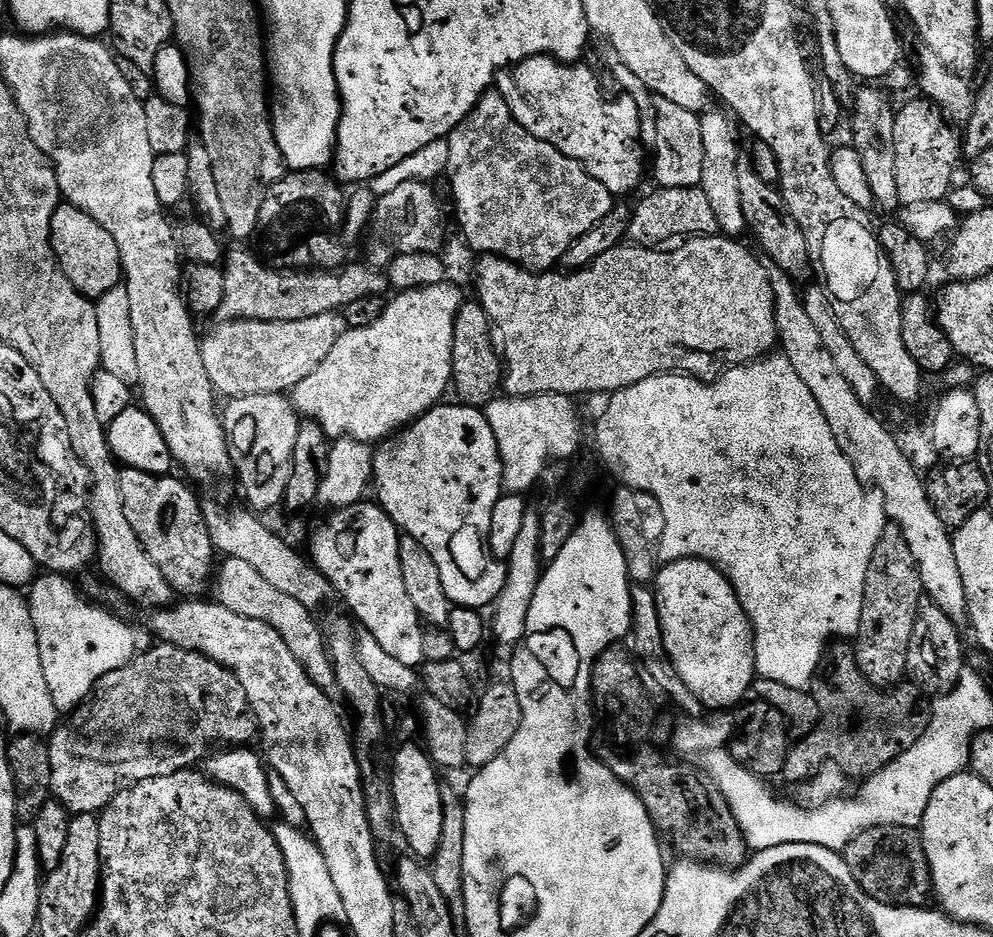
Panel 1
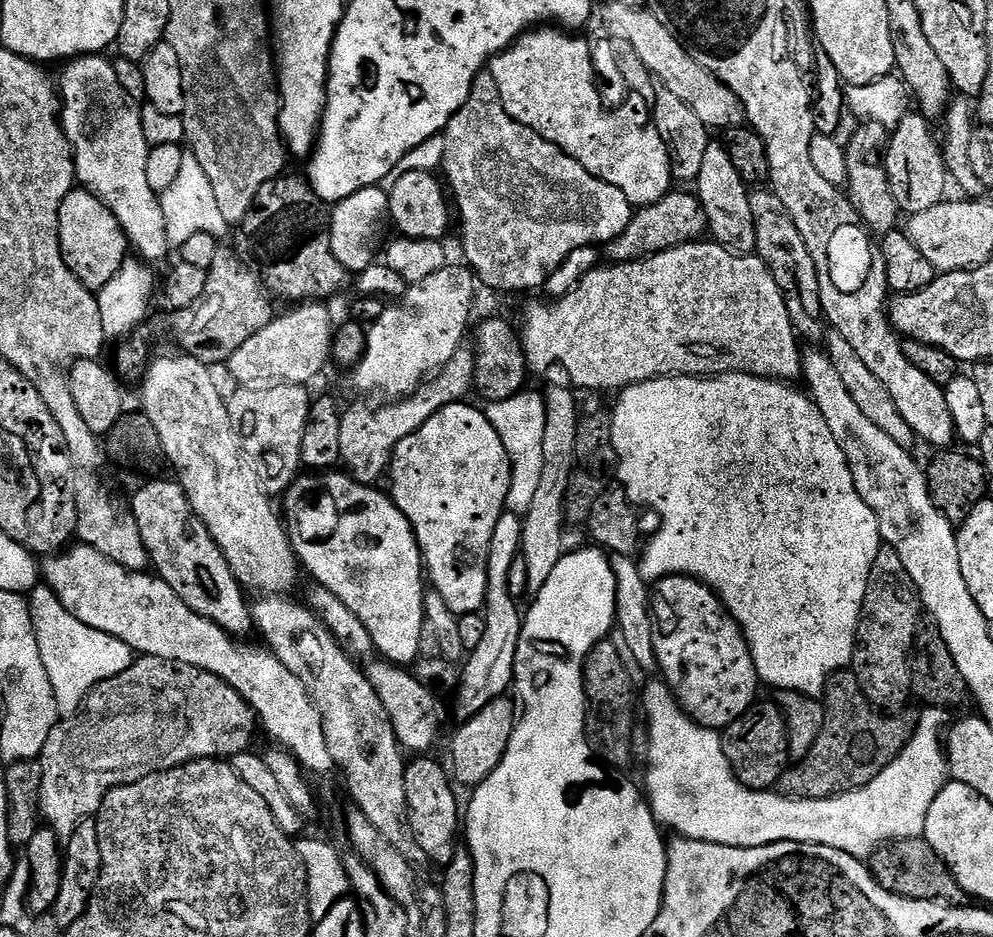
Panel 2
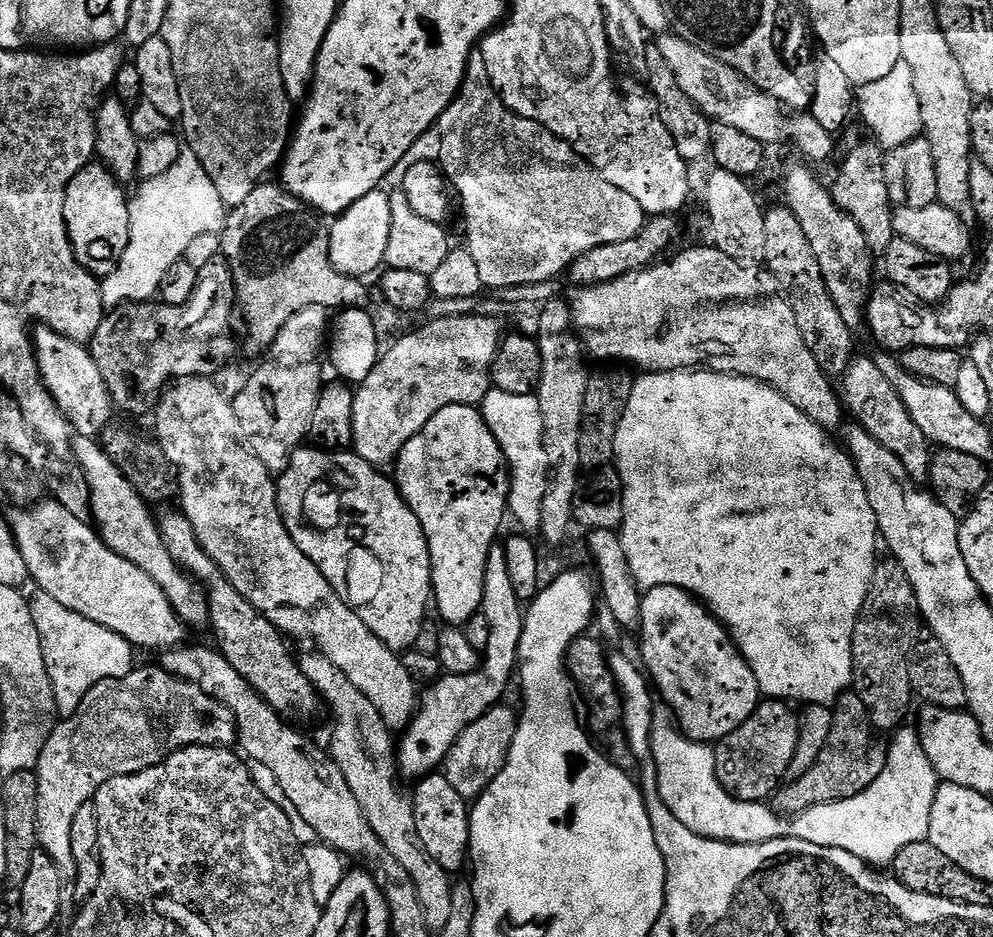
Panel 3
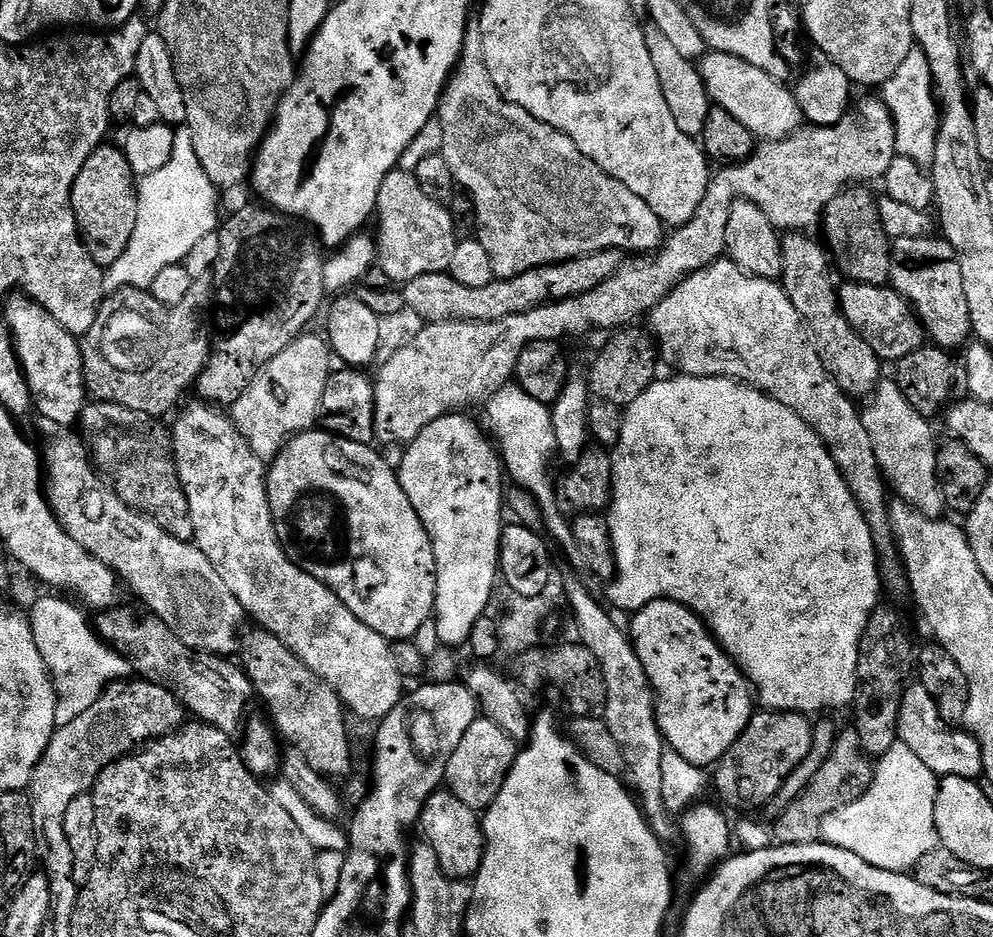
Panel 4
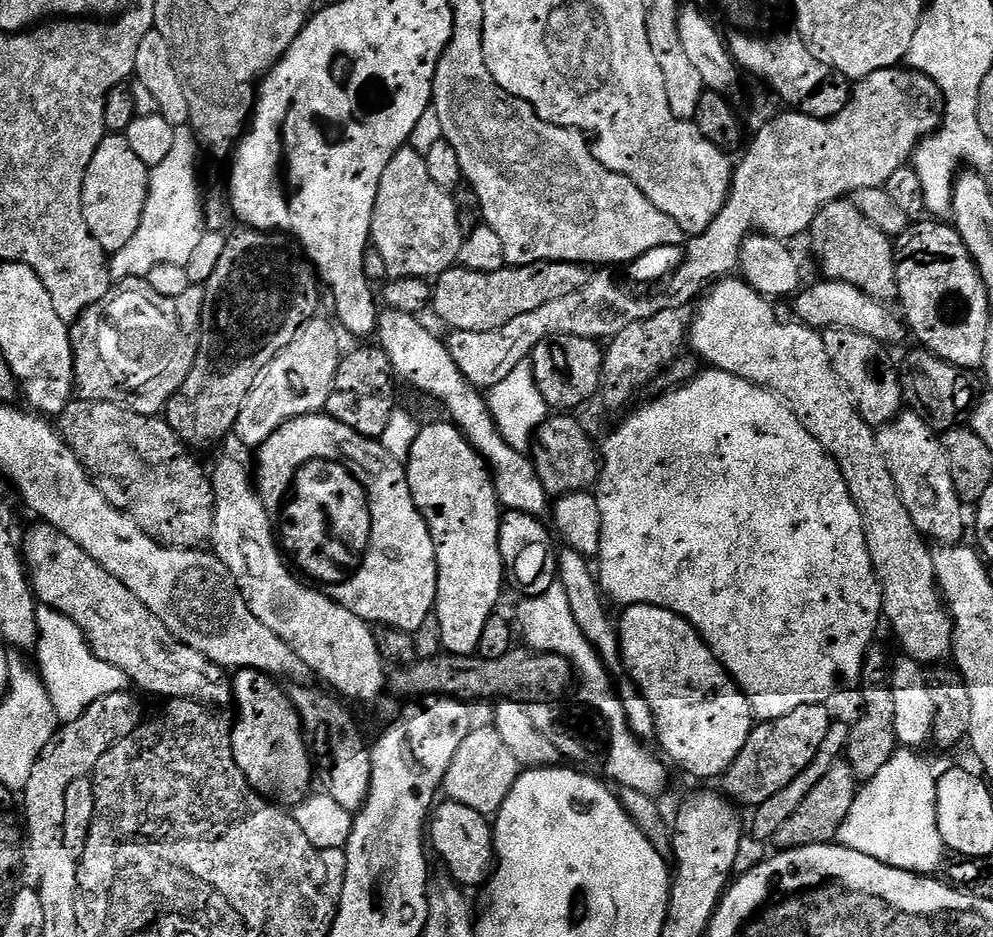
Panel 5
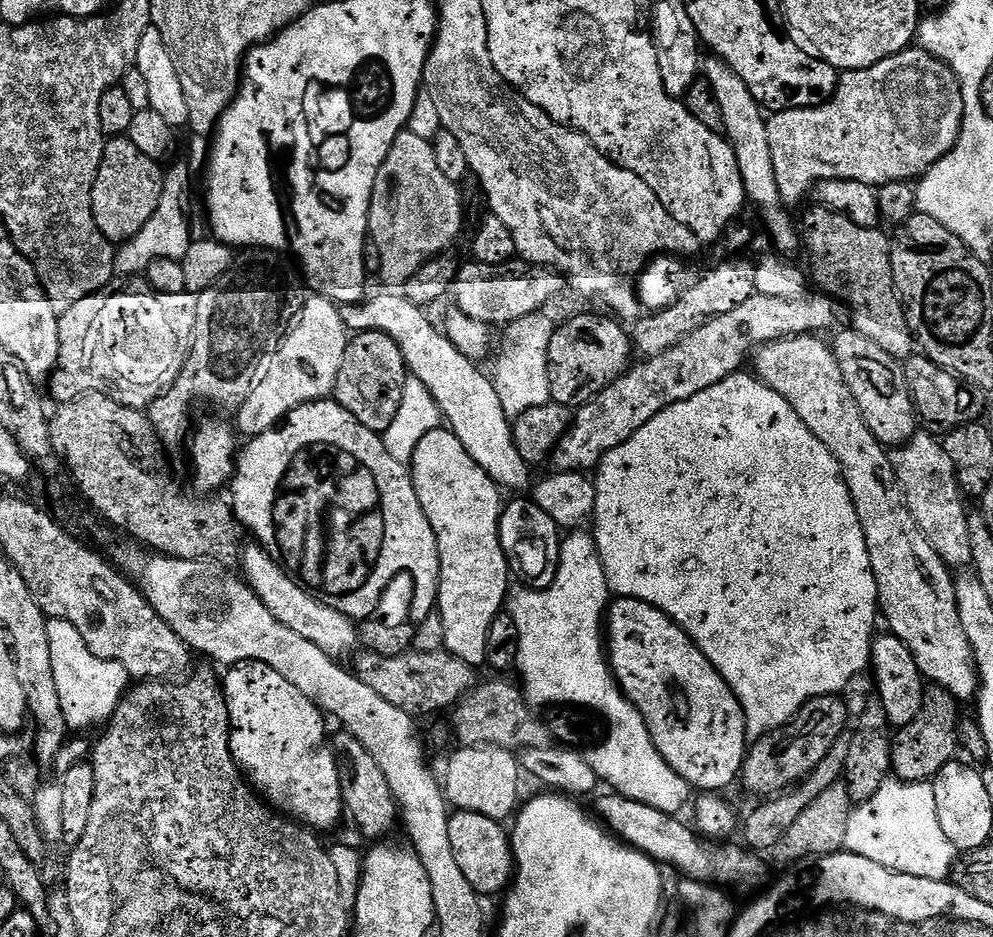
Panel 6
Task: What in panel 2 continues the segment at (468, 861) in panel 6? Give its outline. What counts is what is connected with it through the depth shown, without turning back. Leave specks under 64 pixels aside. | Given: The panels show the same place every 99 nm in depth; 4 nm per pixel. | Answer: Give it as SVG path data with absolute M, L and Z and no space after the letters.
M428 754L407 761L404 778L406 784L406 802L408 803L408 821L412 827L418 846L433 865L446 866L456 853L458 841L456 831L462 828L462 808L456 805L456 792L449 773Z

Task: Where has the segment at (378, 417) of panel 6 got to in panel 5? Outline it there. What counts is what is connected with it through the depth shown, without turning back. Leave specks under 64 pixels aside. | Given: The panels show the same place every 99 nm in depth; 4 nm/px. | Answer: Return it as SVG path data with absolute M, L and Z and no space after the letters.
M356 348L340 361L328 399L327 415L350 426L350 430L358 434L379 438L390 423L392 413L398 408L396 384L398 385L398 380L392 371L392 363L383 348Z

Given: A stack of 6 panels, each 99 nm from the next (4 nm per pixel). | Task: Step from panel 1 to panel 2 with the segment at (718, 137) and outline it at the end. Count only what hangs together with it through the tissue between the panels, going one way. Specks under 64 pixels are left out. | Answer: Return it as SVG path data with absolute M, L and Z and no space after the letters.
M710 142L706 146L706 154L702 158L702 170L694 181L694 188L699 195L700 205L704 207L710 236L712 232L711 239L727 248L729 252L755 253L756 227L754 214L750 214L750 188L744 183L738 170L734 170L734 162L730 162L730 154L723 143Z

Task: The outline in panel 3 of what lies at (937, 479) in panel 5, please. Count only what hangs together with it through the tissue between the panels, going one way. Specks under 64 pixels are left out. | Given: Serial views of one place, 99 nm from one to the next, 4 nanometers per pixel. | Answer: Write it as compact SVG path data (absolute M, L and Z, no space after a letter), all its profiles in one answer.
M857 355L844 371L842 383L842 403L851 419L866 429L878 442L882 442L886 450L893 452L916 481L927 481L933 445L926 438L926 434L918 430L914 418L910 418L910 410L906 410L902 398L898 398L898 390L894 390L894 386L890 386L889 380L886 379L886 374L878 370L875 359L871 355Z

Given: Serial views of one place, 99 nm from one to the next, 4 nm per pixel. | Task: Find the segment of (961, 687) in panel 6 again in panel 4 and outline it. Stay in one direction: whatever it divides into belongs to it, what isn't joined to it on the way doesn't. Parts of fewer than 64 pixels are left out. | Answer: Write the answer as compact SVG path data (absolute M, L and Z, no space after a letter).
M721 258L690 274L672 288L670 294L666 294L666 298L662 298L662 302L658 302L658 306L654 306L647 314L646 322L658 345L659 359L676 368L672 370L686 376L726 376L729 380L747 384L782 402L782 406L794 410L802 422L816 431L834 458L842 478L850 486L866 518L866 526L870 526L883 583L892 588L905 587L906 573L903 563L897 559L898 548L893 540L892 523L888 517L890 490L884 473L878 466L878 458L874 458L870 434L866 434L866 426L862 426L861 409L852 405L855 404L853 397L847 396L838 382L834 382L826 366L822 366L822 358L818 358L818 350L812 345L812 337L808 335L804 319L798 310L794 310L794 302L790 302L785 294L783 283L751 276L731 258Z

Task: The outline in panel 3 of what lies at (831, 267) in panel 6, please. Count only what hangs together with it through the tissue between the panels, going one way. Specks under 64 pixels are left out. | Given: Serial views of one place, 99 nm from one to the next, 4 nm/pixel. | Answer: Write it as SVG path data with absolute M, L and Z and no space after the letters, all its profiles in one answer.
M875 142L854 149L841 166L836 181L830 184L834 202L847 216L854 218L854 222L858 222L862 234L866 234L868 247L876 254L887 252L890 242L896 239L892 217L894 205L890 198L890 190L886 190L885 155L885 149Z

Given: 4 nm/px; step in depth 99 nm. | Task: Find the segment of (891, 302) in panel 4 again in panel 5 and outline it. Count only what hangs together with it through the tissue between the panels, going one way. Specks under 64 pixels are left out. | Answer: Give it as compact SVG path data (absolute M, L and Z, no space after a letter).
M827 278L821 281L821 284L816 284L813 288L805 287L795 293L797 312L795 315L800 323L808 324L817 330L834 327L849 328L858 334L866 334L885 346L900 344L904 339L909 339L908 321L891 303L870 298L870 294L858 290L858 286L850 282L838 282Z

